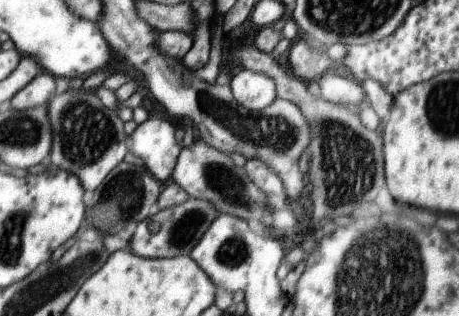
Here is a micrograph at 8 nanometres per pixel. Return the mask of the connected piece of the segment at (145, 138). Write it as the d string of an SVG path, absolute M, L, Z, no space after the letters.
M149 117L137 124L129 135L129 151L139 157L143 167L162 184L169 180L181 149L181 144L173 138L174 131L162 118Z

